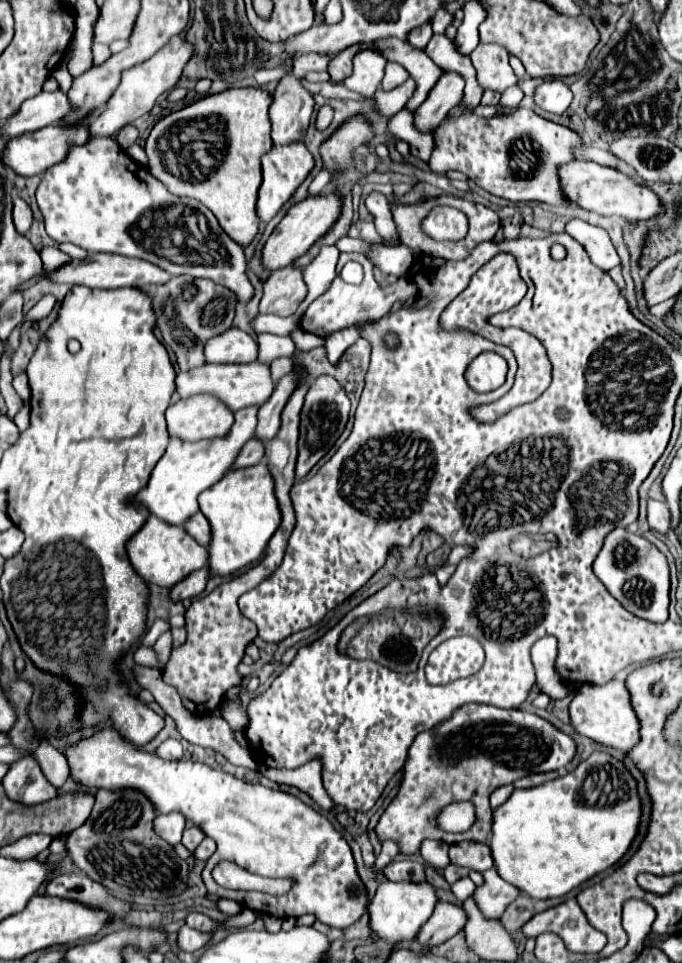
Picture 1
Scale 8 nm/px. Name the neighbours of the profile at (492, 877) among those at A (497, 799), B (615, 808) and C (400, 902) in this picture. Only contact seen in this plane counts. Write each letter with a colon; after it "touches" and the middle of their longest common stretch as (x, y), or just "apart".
A: apart
B: touches (506, 880)
C: apart

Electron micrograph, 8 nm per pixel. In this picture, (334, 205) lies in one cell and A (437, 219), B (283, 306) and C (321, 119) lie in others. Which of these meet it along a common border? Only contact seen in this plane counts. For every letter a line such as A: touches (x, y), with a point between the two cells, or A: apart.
A: apart
B: touches (283, 267)
C: apart

